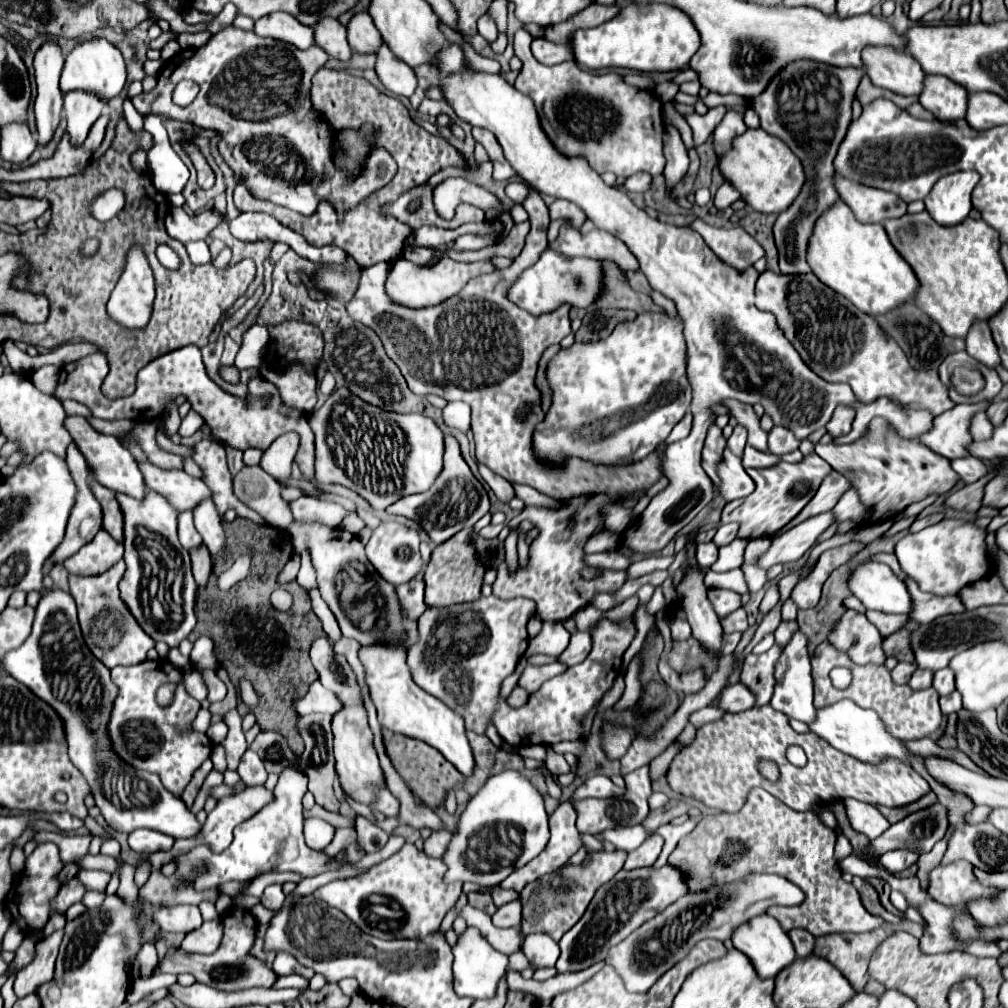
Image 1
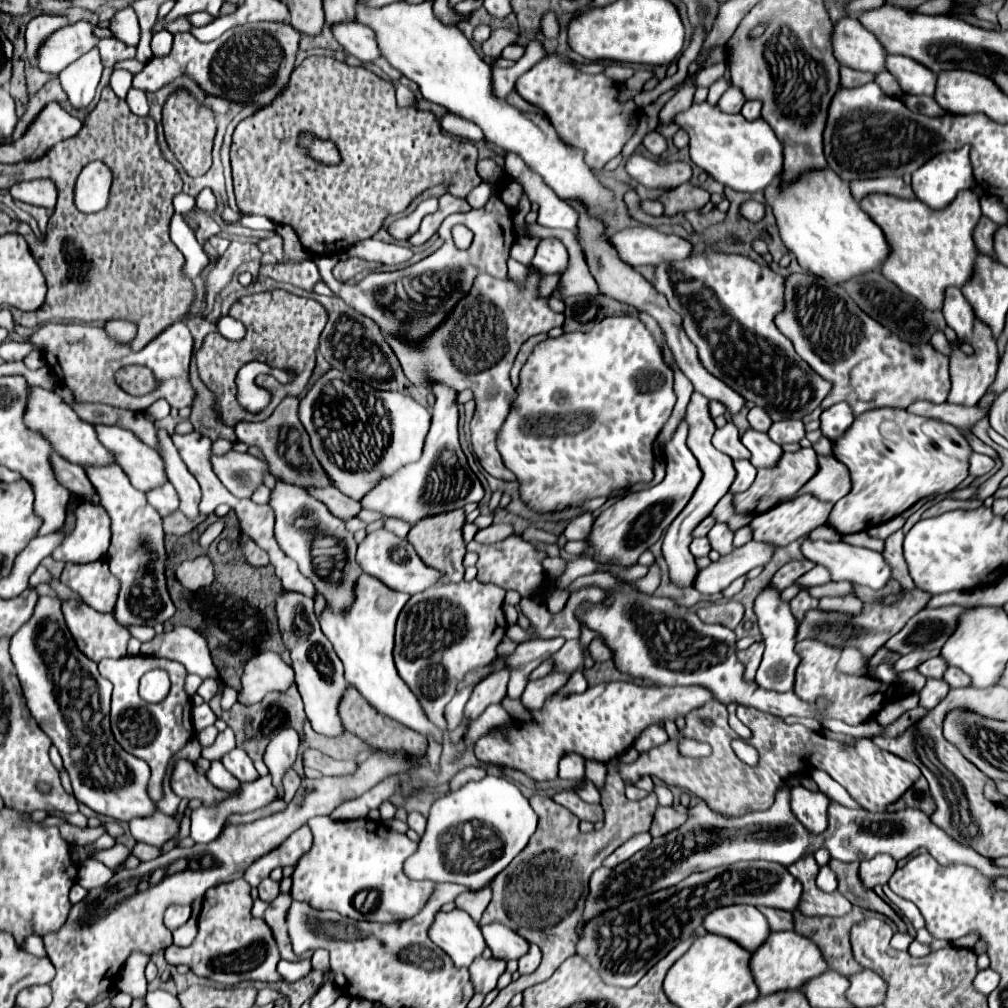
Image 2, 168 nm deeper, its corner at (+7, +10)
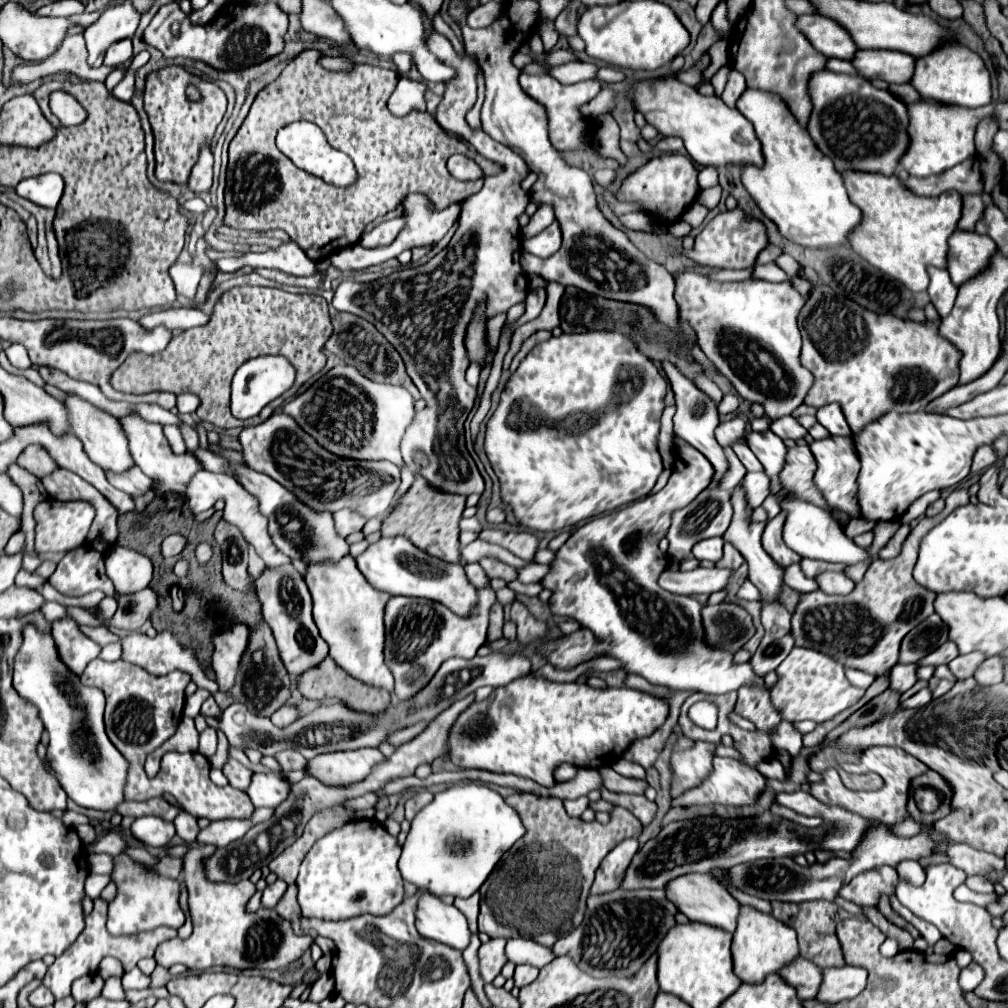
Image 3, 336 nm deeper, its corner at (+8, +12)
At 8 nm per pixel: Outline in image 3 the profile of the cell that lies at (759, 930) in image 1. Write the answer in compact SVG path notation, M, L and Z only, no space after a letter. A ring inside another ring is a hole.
M684 874L684 876L678 876L666 886L666 896L668 896L668 900L672 900L672 904L678 908L678 912L688 916L688 920L692 920L692 922L712 924L712 926L724 928L728 932L734 932L734 928L736 928L736 916L738 916L740 904L710 874Z

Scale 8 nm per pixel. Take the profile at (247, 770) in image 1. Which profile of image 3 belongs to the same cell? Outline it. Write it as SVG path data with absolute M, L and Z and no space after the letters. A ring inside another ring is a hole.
M230 758L230 760L226 762L226 766L222 768L222 772L224 772L224 776L228 778L228 784L230 784L232 788L236 788L236 790L246 790L246 788L248 788L252 770L246 768L244 764L240 764L238 760Z

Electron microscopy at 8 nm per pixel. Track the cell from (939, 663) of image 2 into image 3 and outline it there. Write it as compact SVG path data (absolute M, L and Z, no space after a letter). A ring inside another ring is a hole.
M972 652L972 654L962 654L958 658L954 658L948 666L952 668L952 672L958 676L958 678L972 678L976 668L986 660L984 652Z

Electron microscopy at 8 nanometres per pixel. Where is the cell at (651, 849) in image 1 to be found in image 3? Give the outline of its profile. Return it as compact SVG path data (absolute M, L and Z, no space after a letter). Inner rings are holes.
M634 838L624 840L620 846L610 850L610 854L602 860L600 868L596 870L596 880L590 888L590 894L606 894L618 890L636 850L638 850L638 840Z

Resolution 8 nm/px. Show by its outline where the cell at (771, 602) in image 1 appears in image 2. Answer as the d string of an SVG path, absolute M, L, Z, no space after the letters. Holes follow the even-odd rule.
M819 526L817 530L813 530L809 534L809 540L825 540L825 542L839 542L841 534L837 534L837 530L833 532L829 526Z

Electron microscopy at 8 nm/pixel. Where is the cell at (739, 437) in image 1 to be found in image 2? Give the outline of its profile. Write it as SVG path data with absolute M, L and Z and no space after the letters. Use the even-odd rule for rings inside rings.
M727 422L723 428L715 430L713 446L731 458L749 458L749 450L745 450L745 446L741 444L737 426L733 422Z

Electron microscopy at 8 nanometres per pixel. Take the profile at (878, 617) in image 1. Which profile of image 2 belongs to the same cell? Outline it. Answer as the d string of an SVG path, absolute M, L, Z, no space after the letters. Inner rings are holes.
M943 606L943 608L925 608L921 612L917 612L913 618L909 618L909 622L893 636L887 640L887 648L893 650L893 652L899 652L899 654L907 654L911 652L913 648L921 648L921 650L939 650L943 648L945 640L957 630L957 624L959 624L959 616L963 614L963 610L967 608L961 608L961 606Z

